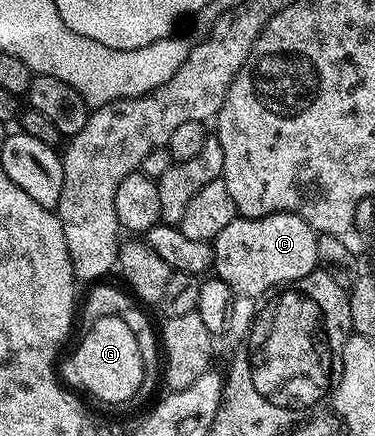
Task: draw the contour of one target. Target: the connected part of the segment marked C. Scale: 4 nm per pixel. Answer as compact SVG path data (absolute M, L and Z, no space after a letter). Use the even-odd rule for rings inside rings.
M274 213L268 217L236 216L235 221L229 223L229 227L225 227L225 231L221 231L221 235L217 235L213 242L214 276L229 283L236 298L259 297L267 292L270 294L305 275L316 272L318 264L317 234L309 222L295 213Z

